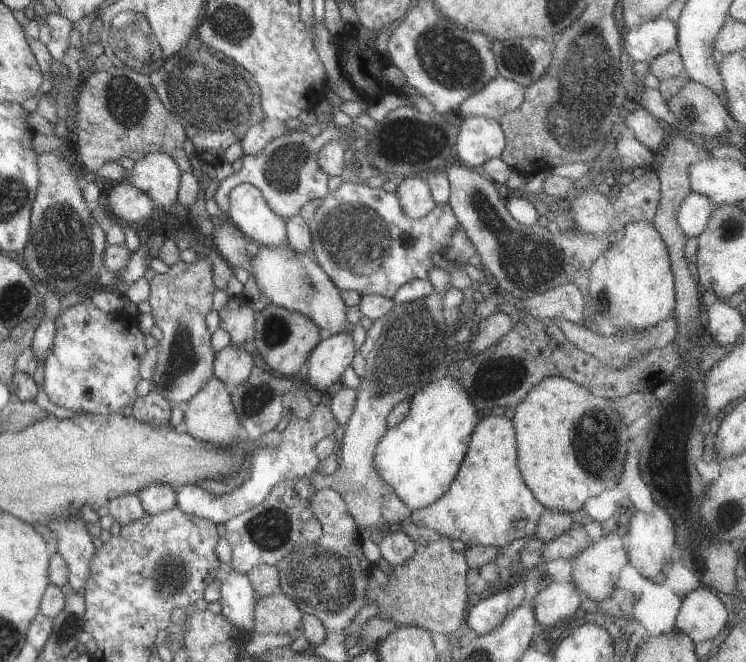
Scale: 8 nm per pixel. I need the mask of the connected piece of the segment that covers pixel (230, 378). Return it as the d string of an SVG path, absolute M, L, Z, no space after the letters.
M229 343L215 353L212 362L212 376L224 385L235 386L242 383L253 368L253 357L243 346Z

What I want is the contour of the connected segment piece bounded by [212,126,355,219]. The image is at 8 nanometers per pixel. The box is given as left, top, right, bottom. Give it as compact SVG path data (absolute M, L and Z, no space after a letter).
M333 127L320 131L316 136L305 131L305 128L287 129L280 136L269 140L259 150L252 155L245 155L241 159L241 166L237 172L232 172L226 176L215 187L212 199L218 206L222 217L226 214L228 209L228 194L229 191L241 183L247 183L254 186L263 197L265 204L269 210L280 216L282 219L288 219L294 214L298 214L299 208L311 200L319 200L323 198L325 193L329 190L332 182L324 179L323 174L319 171L317 162L317 151L330 138L335 135L348 136L349 139L355 138L355 134L350 132L348 128Z

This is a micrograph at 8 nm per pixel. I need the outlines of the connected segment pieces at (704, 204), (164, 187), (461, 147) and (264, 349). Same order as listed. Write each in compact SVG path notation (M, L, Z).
M693 191L687 193L676 212L677 226L684 232L686 239L697 236L706 227L713 206L706 196Z
M145 153L129 170L127 182L145 193L157 208L176 201L180 170L170 156Z
M465 117L456 128L455 161L472 169L499 156L504 147L504 134L496 120L487 117Z
M273 303L267 304L256 313L253 342L257 354L261 356L267 370L286 377L300 373L309 351L313 350L320 340L318 328L313 324L313 321L302 314L278 307Z

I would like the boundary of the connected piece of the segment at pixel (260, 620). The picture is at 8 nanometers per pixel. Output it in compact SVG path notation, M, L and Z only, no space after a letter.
M277 588L275 592L256 599L248 636L253 633L293 635L293 630L300 626L303 615L304 612Z

